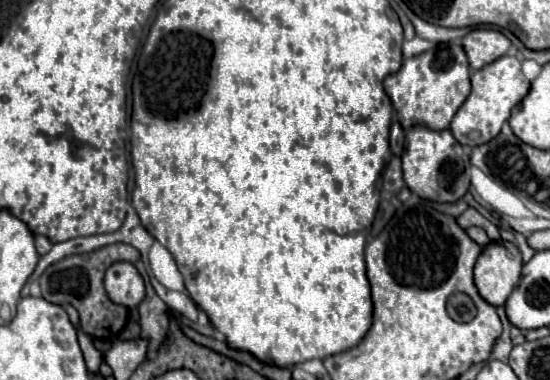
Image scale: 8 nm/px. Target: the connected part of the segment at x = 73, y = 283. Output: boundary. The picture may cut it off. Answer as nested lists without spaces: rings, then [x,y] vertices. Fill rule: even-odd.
[[[111,245],[101,247],[91,253],[71,255],[57,263],[53,263],[39,279],[43,297],[55,305],[73,305],[79,311],[81,327],[87,335],[97,339],[107,339],[119,335],[119,331],[125,325],[125,307],[115,305],[103,287],[103,275],[107,267],[111,267],[115,261],[133,261],[139,259],[139,251],[131,245],[131,249],[111,249]]]

